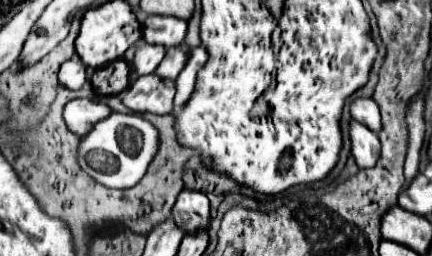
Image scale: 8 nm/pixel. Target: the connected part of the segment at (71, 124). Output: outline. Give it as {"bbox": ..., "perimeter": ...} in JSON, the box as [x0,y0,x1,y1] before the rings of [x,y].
{"bbox":[64,99,112,137],"perimeter":[[[72,99],[64,107],[64,121],[66,121],[70,131],[74,131],[76,135],[84,137],[96,125],[96,121],[106,119],[110,113],[112,113],[112,109],[102,101]]]}

